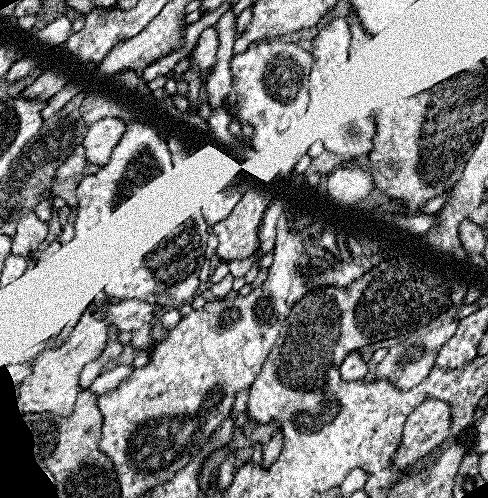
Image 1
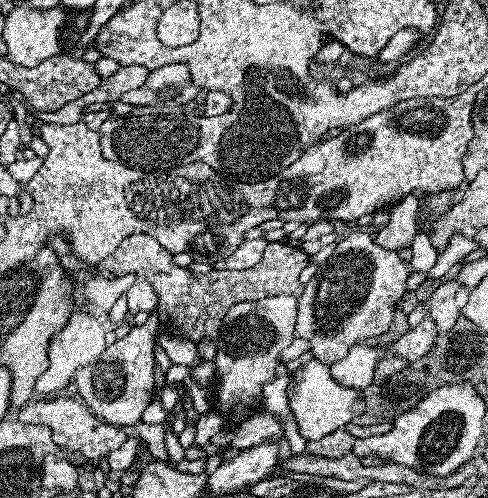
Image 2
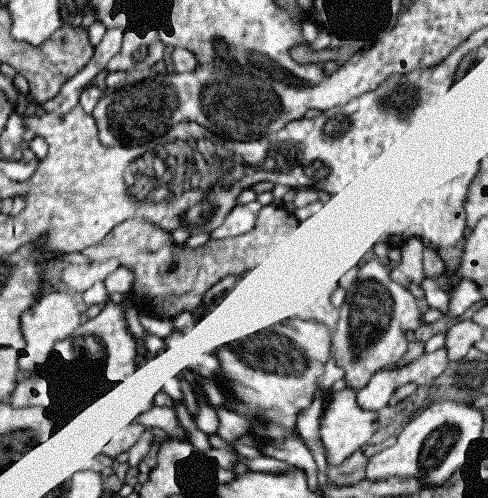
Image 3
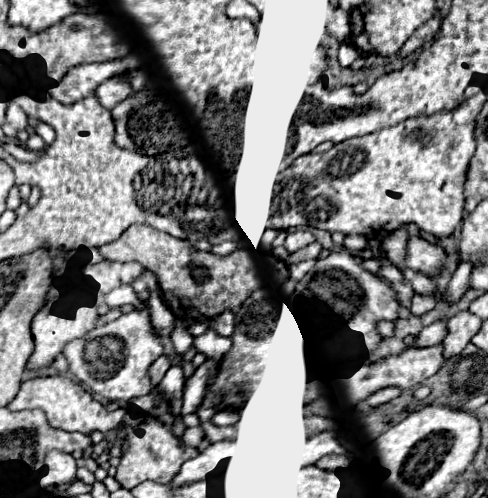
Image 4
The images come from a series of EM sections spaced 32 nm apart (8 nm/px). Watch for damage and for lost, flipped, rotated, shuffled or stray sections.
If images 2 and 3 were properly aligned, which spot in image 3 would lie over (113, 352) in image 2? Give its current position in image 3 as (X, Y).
(90, 329)

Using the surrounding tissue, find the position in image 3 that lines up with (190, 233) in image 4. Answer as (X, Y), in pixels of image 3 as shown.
(178, 221)

